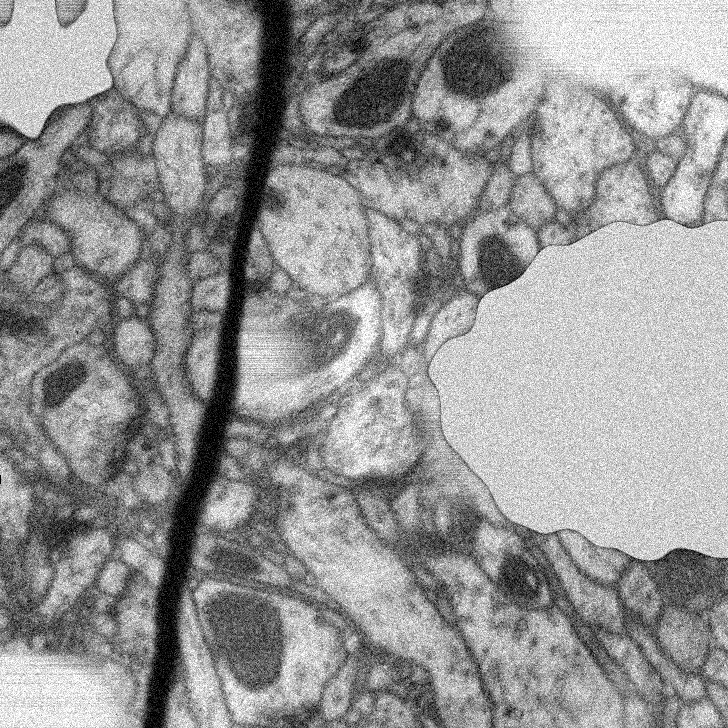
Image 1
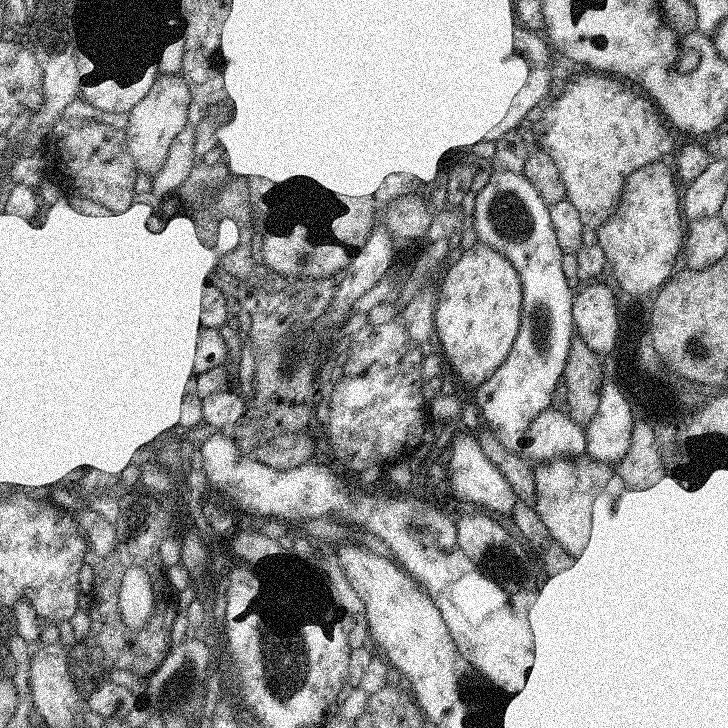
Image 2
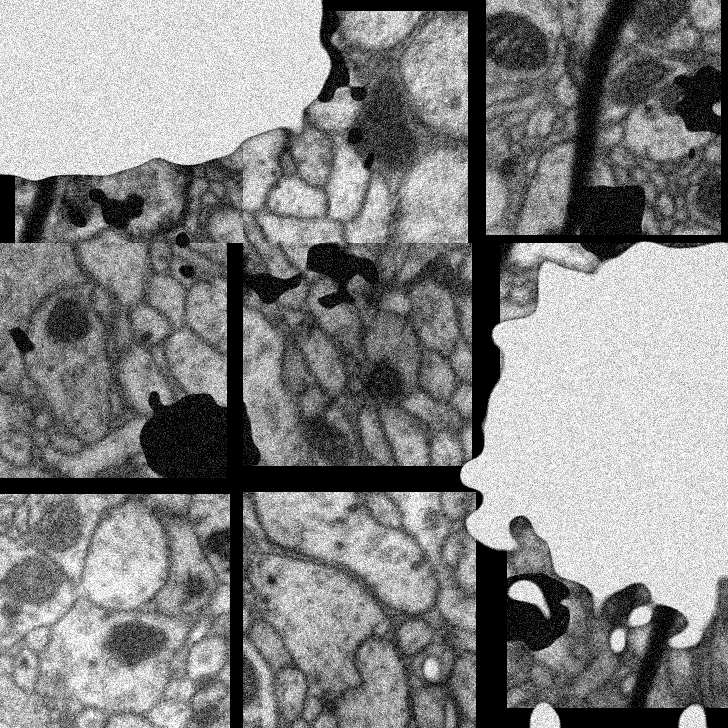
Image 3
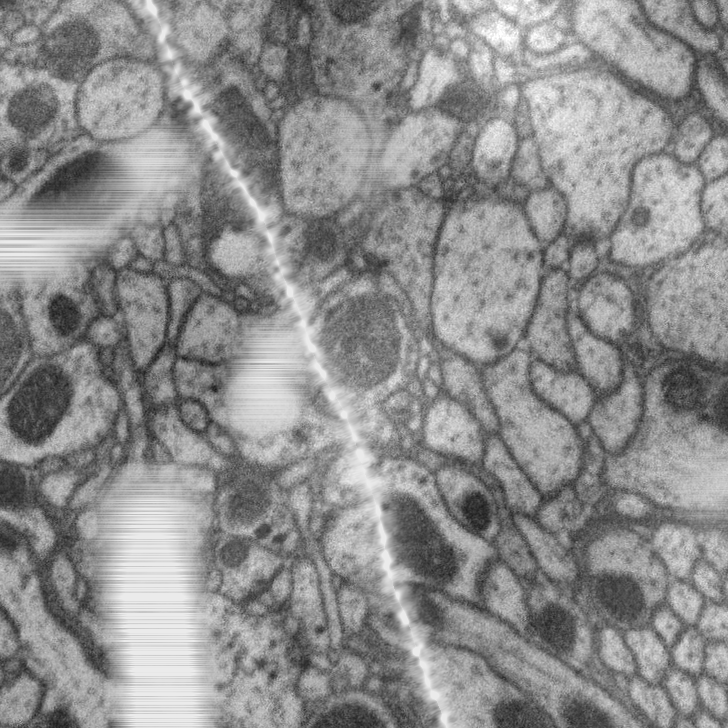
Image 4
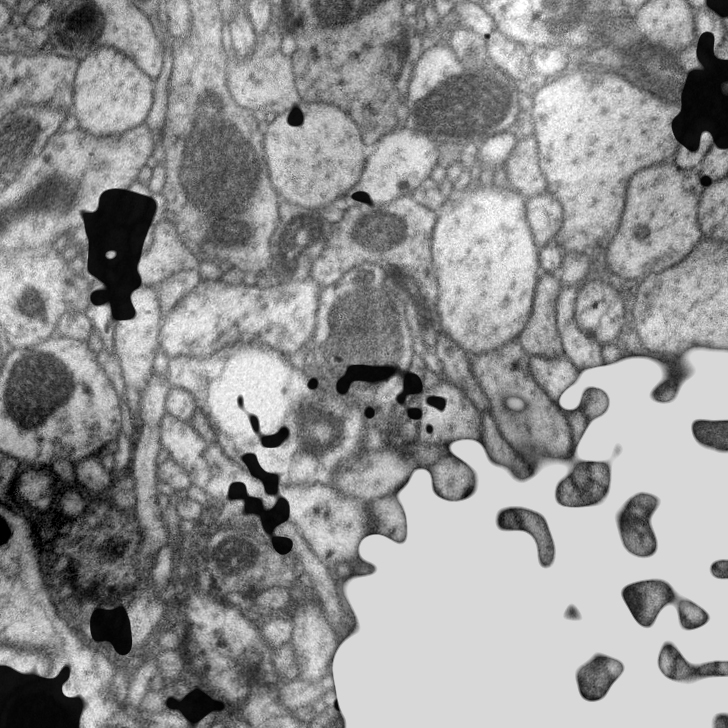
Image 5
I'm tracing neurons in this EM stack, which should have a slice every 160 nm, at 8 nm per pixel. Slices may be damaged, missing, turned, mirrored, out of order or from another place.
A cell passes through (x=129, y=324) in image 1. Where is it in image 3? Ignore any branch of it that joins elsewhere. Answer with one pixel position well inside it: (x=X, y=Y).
(x=142, y=386)

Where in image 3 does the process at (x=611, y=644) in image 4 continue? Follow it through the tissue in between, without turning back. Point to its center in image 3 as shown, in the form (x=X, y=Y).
(x=369, y=432)

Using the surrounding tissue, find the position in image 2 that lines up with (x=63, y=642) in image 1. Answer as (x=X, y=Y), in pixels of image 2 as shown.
(x=52, y=656)

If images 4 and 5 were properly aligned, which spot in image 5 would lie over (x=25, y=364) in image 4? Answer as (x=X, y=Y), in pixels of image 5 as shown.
(x=11, y=363)

